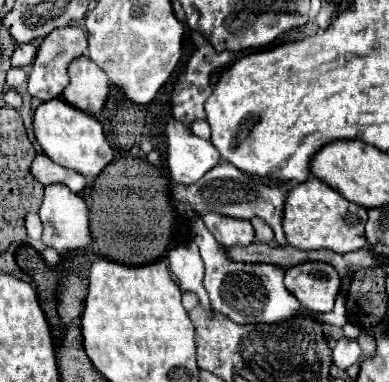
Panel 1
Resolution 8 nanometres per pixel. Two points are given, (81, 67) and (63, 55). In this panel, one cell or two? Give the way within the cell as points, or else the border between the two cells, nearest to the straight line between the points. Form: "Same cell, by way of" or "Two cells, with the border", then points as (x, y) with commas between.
Two cells, with the border (62, 96), (63, 91), (67, 88), (67, 85), (70, 85), (70, 77), (68, 74), (70, 64), (74, 60), (76, 60), (76, 58), (88, 54)

